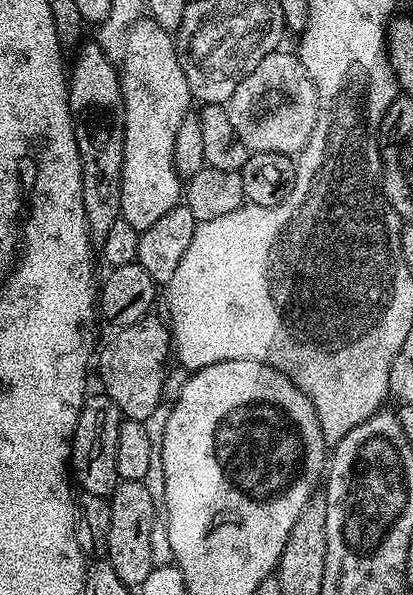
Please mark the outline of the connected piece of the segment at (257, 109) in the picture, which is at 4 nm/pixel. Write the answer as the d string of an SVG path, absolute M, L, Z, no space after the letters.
M286 50L267 54L231 94L229 117L235 134L250 152L274 152L296 157L307 146L317 117L317 91L307 78L300 55Z

